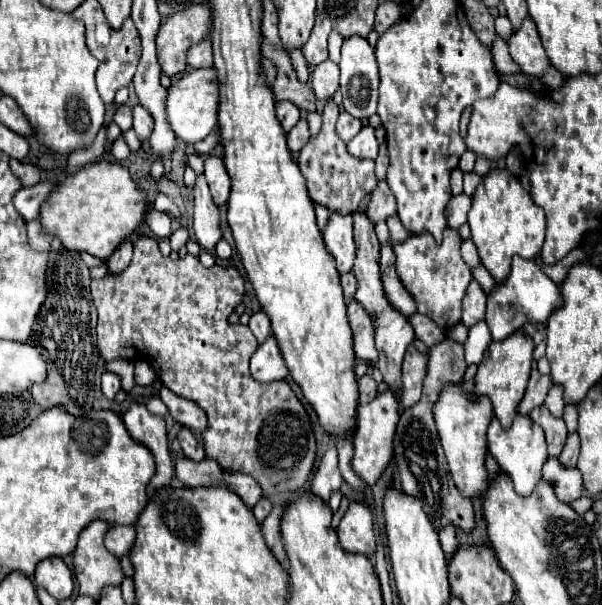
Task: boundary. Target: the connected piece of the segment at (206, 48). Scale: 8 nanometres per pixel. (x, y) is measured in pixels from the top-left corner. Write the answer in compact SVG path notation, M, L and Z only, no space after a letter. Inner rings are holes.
M207 38L187 50L187 64L189 64L191 68L211 68L211 66L213 66L211 42L209 42Z

